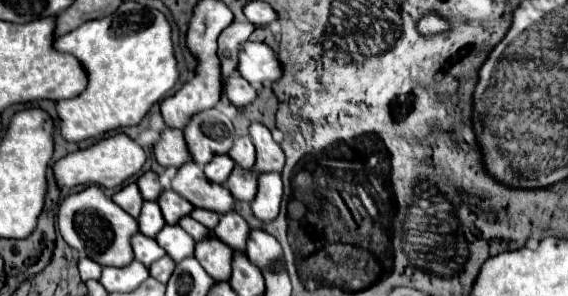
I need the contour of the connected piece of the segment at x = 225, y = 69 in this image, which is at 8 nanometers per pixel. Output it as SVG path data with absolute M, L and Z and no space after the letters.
M231 23L221 35L219 35L219 49L217 57L221 61L221 79L227 79L231 73L237 71L237 53L241 49L241 43L245 43L255 29L253 23Z

